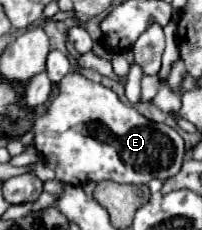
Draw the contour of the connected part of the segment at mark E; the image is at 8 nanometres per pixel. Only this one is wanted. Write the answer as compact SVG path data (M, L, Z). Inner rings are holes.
M81 73L65 75L59 93L49 101L47 111L41 117L35 117L33 129L35 129L33 145L37 147L43 163L55 171L59 181L65 181L69 185L83 185L87 181L105 181L105 179L117 183L149 183L151 179L165 181L181 169L185 155L183 139L173 127L145 119L131 105L121 103L111 89L85 79Z

